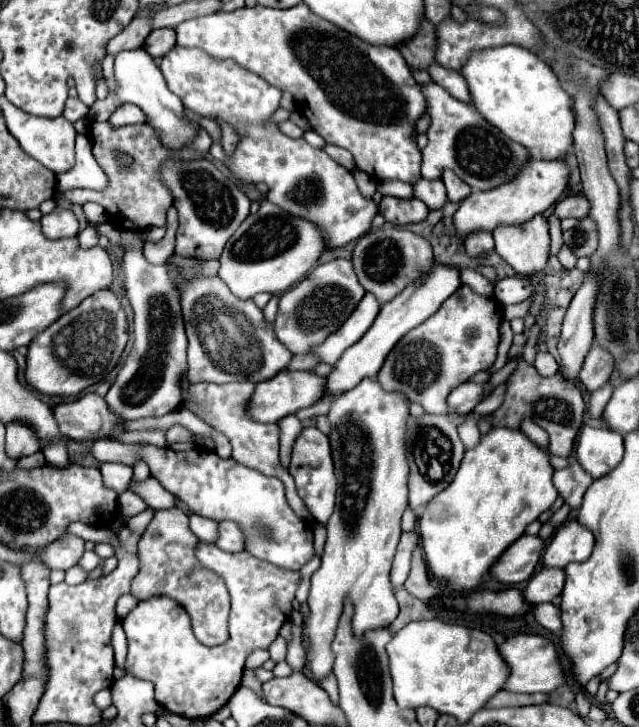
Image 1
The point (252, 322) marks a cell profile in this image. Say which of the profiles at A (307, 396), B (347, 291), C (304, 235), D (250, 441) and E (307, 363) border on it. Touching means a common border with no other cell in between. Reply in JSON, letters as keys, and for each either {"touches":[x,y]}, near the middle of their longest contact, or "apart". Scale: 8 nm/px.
{"A":{"touches":[269,378]},"B":{"touches":[281,341]},"C":{"touches":[231,290]},"D":{"touches":[223,383]},"E":{"touches":[288,363]}}

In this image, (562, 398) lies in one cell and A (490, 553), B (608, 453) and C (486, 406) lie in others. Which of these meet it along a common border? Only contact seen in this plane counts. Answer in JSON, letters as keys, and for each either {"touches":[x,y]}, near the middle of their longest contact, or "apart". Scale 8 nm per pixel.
{"A":{"touches":[506,427]},"B":{"touches":[576,438]},"C":{"touches":[503,398]}}

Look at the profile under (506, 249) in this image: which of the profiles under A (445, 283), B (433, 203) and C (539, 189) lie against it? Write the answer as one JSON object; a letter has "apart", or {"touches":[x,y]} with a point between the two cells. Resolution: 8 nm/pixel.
{"A":"apart","B":"apart","C":{"touches":[516,225]}}

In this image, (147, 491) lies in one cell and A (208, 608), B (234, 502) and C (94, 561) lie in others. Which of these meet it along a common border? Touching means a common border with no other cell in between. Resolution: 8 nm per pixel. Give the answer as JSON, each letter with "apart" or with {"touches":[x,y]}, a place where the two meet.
{"A":{"touches":[166,508]},"B":{"touches":[165,488]},"C":"apart"}

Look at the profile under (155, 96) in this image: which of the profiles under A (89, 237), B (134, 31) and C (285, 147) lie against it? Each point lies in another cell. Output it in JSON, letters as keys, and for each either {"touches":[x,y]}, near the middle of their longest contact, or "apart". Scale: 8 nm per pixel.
{"A":"apart","B":{"touches":[128,49]},"C":{"touches":[170,89]}}

